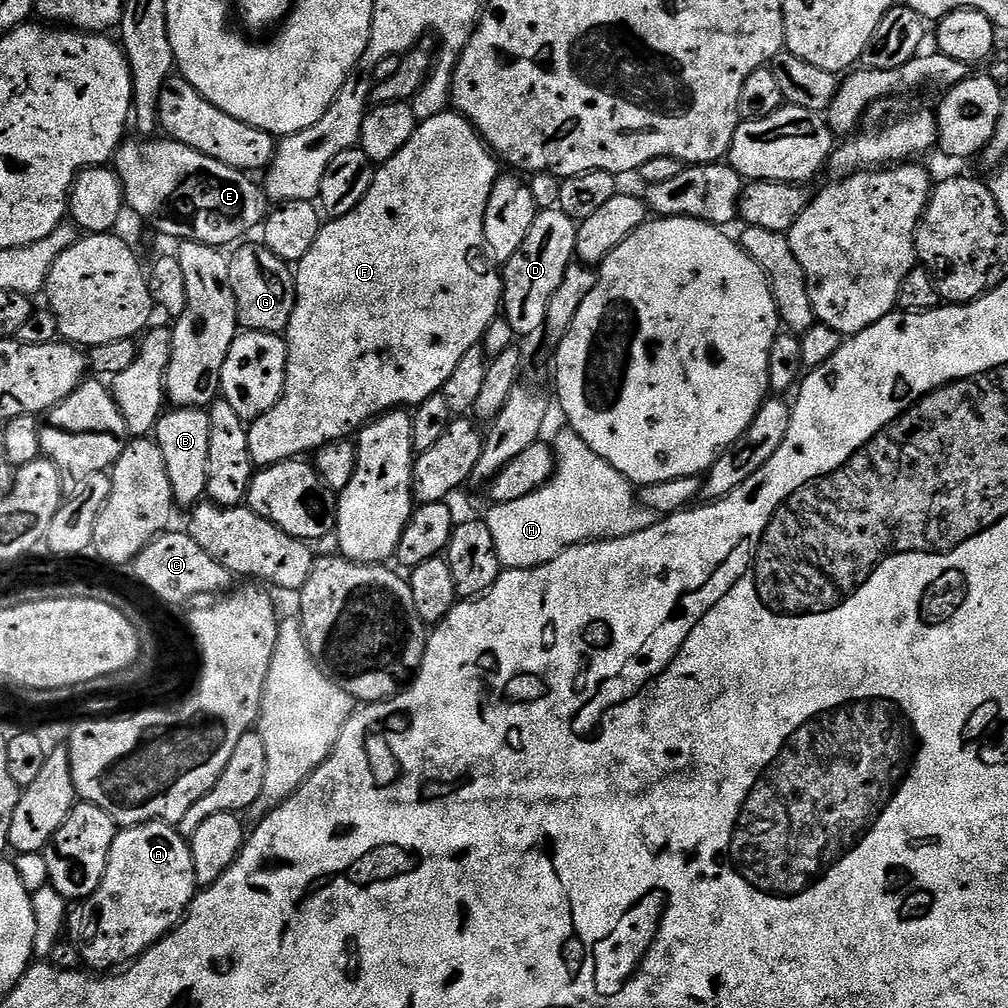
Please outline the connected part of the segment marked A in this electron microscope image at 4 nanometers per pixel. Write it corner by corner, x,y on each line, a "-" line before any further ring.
149,820
146,824
121,827
114,838
114,846
110,846
106,874
98,890
86,901
88,921
84,924
83,963
92,970
116,970
131,964
184,919
197,891
192,845
173,825

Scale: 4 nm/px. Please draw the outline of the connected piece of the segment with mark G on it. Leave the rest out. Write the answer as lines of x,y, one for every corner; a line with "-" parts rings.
263,242
248,243
241,243
228,261
230,290
234,290
239,323
253,332
283,333
290,322
296,301
293,269
289,261
278,258
278,254
274,254

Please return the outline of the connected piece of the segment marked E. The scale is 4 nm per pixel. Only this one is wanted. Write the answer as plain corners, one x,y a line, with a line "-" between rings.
132,138
125,139
116,149
114,171
124,187
124,203
144,220
149,220
164,236
177,236
177,241
193,240
208,244
212,248
223,249
224,244
235,245
243,241
251,228
259,229
266,219
270,204
266,193
251,175
240,172
218,158
210,158
190,146
171,138

